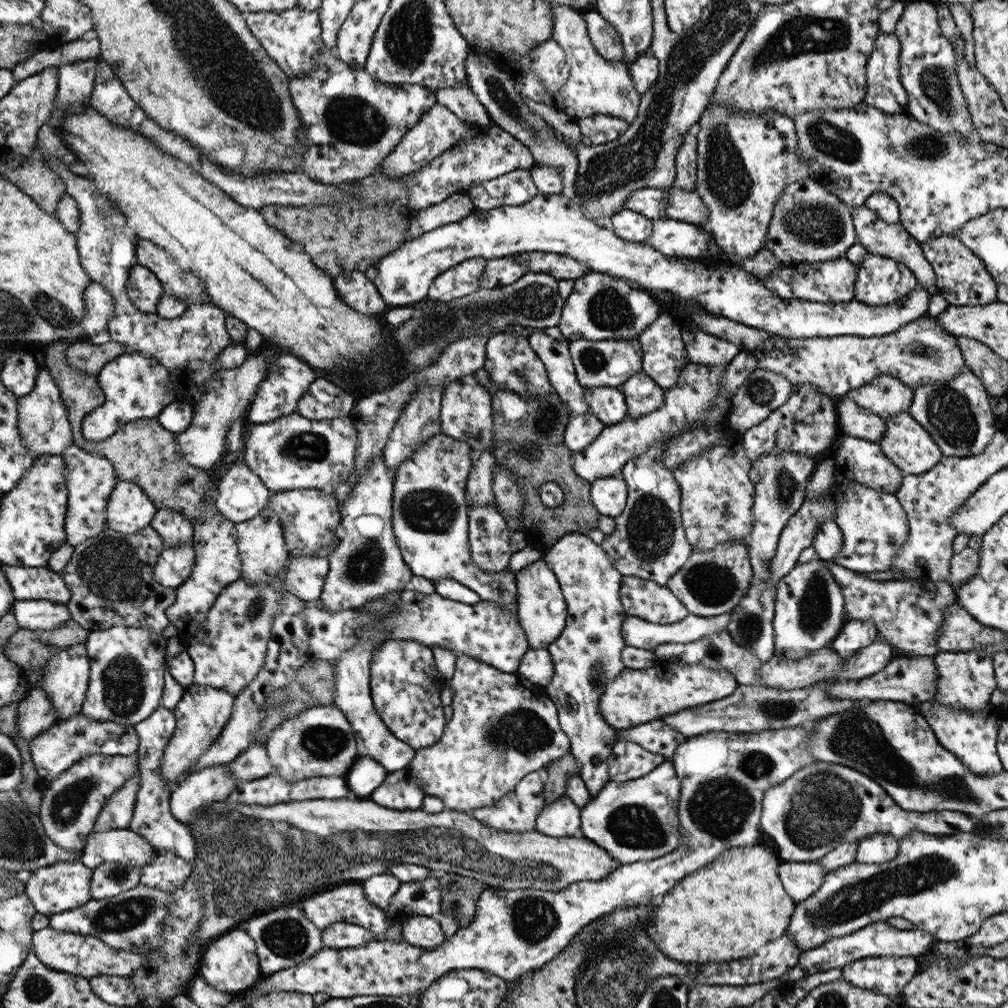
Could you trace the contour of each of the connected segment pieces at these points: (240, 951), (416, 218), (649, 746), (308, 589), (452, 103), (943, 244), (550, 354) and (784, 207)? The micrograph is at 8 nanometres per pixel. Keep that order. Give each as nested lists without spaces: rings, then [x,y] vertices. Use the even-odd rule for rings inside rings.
[[[237,927],[208,942],[201,953],[198,974],[210,986],[223,993],[238,996],[252,990],[263,978],[256,940],[243,928]]]
[[[465,192],[452,194],[446,200],[413,215],[409,223],[408,238],[418,239],[439,226],[459,222],[461,218],[466,218],[474,207],[471,197]]]
[[[655,721],[640,724],[627,730],[617,730],[617,738],[626,738],[637,743],[653,754],[660,754],[666,761],[672,762],[676,748],[686,742],[686,737],[672,730],[670,726]]]
[[[310,555],[293,558],[286,565],[287,592],[303,601],[318,600],[329,569],[328,557]]]
[[[467,76],[463,84],[438,90],[436,94],[437,103],[447,106],[458,118],[479,128],[485,128],[492,123],[486,107],[471,91]]]
[[[952,235],[940,236],[932,240],[928,240],[921,245],[923,256],[926,261],[932,266],[935,273],[935,284],[938,287],[938,294],[940,294],[950,305],[954,306],[988,306],[998,302],[998,294],[996,282],[992,279],[990,272],[986,271],[986,265],[976,257],[961,240]]]
[[[557,326],[535,329],[527,339],[532,350],[545,364],[553,391],[567,404],[572,416],[591,412],[584,396],[584,388],[576,379],[569,340],[562,331]]]
[[[814,178],[789,184],[773,211],[764,249],[770,250],[783,264],[835,260],[858,245],[850,207]]]

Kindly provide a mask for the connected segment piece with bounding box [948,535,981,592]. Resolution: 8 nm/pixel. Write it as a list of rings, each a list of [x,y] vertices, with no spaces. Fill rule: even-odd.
[[[972,535],[969,538],[969,546],[950,559],[948,583],[955,592],[979,572],[980,545],[981,535]]]

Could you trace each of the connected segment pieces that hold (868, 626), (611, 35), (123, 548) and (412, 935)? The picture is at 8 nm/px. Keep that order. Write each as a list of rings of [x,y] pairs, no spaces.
[[[847,620],[830,647],[842,658],[870,646],[878,638],[878,631],[871,620]]]
[[[587,9],[583,11],[587,22],[587,31],[590,41],[598,54],[606,60],[623,61],[623,48],[619,41],[617,30],[598,11]]]
[[[151,525],[134,534],[106,529],[97,537],[75,546],[68,564],[60,569],[72,594],[66,604],[71,619],[81,624],[89,633],[95,630],[108,630],[113,626],[130,626],[162,632],[170,624],[168,608],[176,600],[176,590],[163,587],[153,575],[153,570],[165,547],[164,539],[157,530],[151,528]]]
[[[411,915],[401,925],[404,940],[423,949],[433,949],[447,939],[437,917]]]

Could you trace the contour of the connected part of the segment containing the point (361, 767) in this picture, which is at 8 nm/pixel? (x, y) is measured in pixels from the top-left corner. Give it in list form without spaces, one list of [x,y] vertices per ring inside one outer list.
[[[370,756],[357,758],[356,764],[344,778],[348,786],[348,792],[358,798],[370,798],[374,790],[382,785],[389,772]]]

